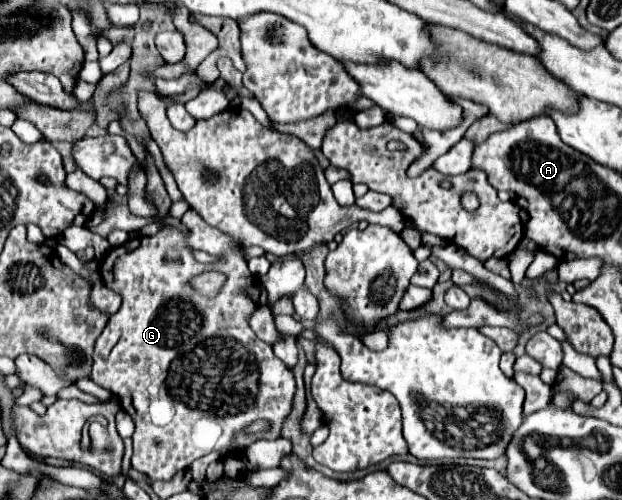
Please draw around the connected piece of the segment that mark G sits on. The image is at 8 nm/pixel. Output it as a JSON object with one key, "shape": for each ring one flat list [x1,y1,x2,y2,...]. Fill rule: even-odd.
{"shape":[[189,208,181,220,189,230,187,236,177,226,167,224,155,236,133,238,113,248,101,264,101,276,113,278,111,290,121,296,121,308,109,318,101,336,97,338,91,380,111,390,111,394,121,400,123,410,133,418,135,432,131,466,137,472,147,474,151,480,171,480,177,472,187,470,193,460,207,456,209,452,225,450,227,456,241,454,257,438,245,438,243,434,237,436,237,430,257,418,271,422,271,430,259,436,277,440,283,420,293,408,293,396,297,390,293,372,275,358,269,344,253,334,249,318,243,316,243,308,257,308,257,304,247,294,247,288,255,286,255,278,247,268,247,260,237,250,239,242,213,226,207,226,207,222,193,208],[187,246,205,250,217,260,199,264,193,260],[205,270,217,270,227,276,225,286,215,298,205,298,187,286,189,278],[213,338,217,338,221,344,221,360,215,356,217,348,211,348]]}

